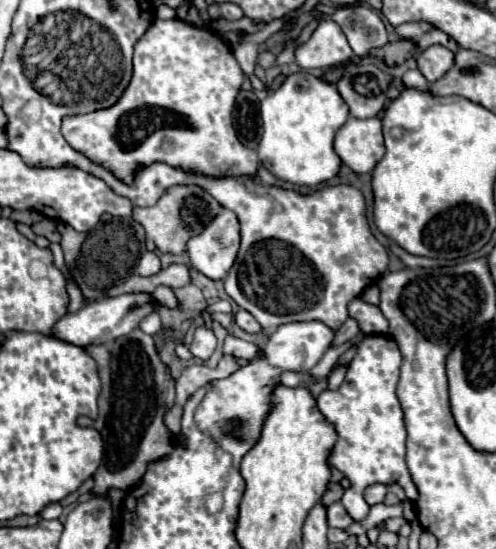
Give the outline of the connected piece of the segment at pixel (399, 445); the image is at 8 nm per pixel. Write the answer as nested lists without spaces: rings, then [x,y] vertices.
[[[366,335],[348,365],[344,383],[336,391],[324,391],[316,403],[324,419],[336,429],[336,443],[328,455],[330,467],[336,467],[348,481],[350,489],[342,495],[342,505],[354,521],[368,517],[370,507],[364,501],[364,489],[374,483],[400,483],[410,501],[418,499],[418,489],[406,467],[406,425],[396,397],[396,383],[402,355],[394,339]]]

